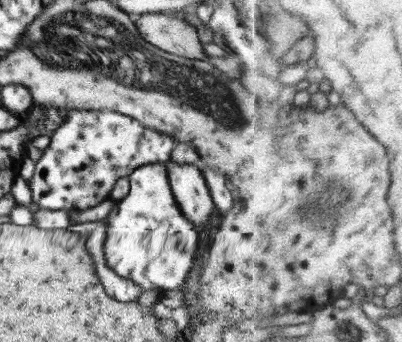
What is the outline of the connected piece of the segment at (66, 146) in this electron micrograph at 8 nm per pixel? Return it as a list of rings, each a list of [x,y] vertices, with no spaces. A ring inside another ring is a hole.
[[[64,109],[67,119],[51,133],[50,143],[35,161],[27,185],[31,201],[44,210],[89,209],[109,199],[119,177],[128,175],[141,165],[166,163],[175,142],[171,136],[143,127],[131,117],[117,111],[79,111]]]

